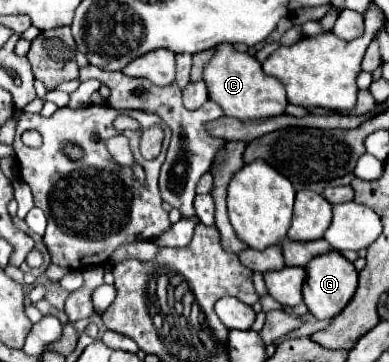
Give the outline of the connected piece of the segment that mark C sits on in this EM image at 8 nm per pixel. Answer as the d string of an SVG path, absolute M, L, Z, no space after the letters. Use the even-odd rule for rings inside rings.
M220 43L214 49L212 59L204 67L204 83L208 89L208 97L222 107L224 115L236 117L240 121L276 117L282 115L288 105L284 85L276 77L266 75L256 57L248 53L238 53L230 43Z

